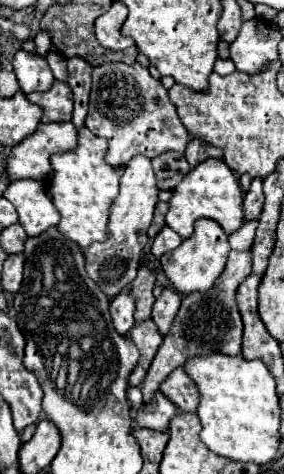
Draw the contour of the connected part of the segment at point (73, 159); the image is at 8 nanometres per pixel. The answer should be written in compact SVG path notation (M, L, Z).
M86 128L78 130L78 148L64 154L52 156L52 178L48 192L56 210L60 212L58 230L80 244L80 248L88 248L94 242L108 240L108 216L110 206L120 194L120 176L118 172L104 160L108 150L106 138L98 138L88 134Z

